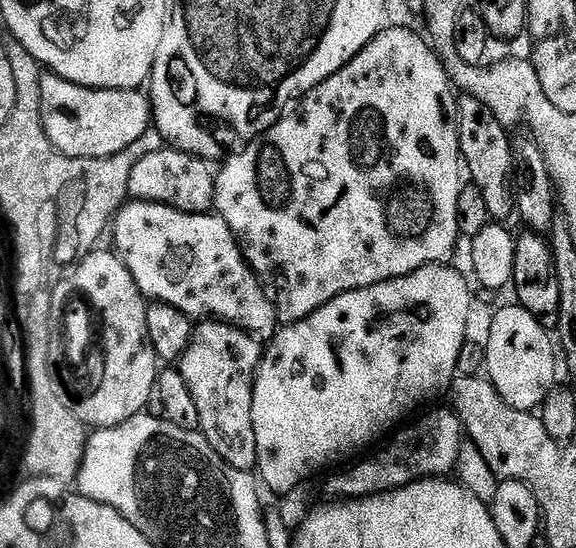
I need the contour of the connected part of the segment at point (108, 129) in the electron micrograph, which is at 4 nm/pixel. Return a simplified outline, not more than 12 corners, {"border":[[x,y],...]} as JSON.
{"border":[[45,72],[35,101],[47,140],[107,160],[144,139],[144,93]]}

